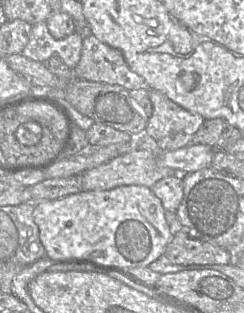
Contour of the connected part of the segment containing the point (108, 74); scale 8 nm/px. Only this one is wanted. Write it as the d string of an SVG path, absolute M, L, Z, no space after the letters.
M93 34L83 39L81 57L74 71L76 79L119 85L128 91L147 87L145 79L129 68L120 50L100 41Z

